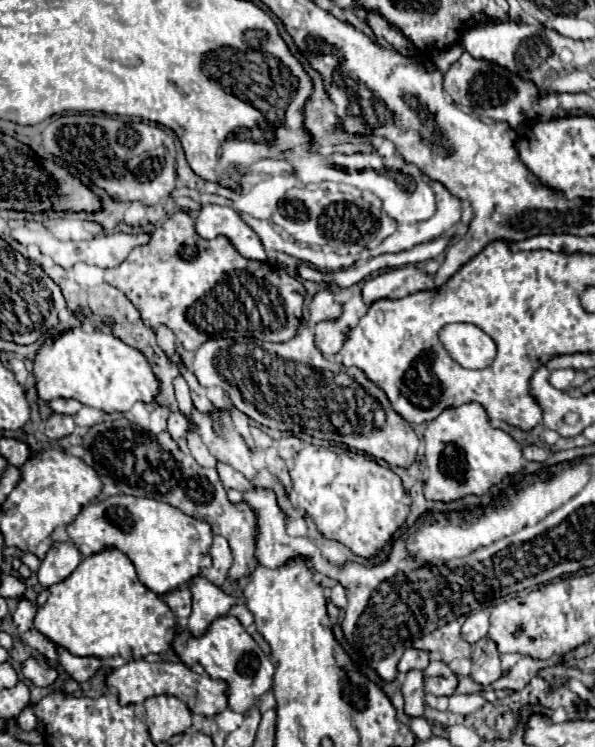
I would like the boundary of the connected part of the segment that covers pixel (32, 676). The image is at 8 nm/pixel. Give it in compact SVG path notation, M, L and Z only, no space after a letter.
M28 658L24 662L22 672L30 682L34 682L36 686L44 686L44 688L52 686L56 682L56 678L58 678L58 672L56 672L54 666L50 666L48 662L40 662L36 658Z

